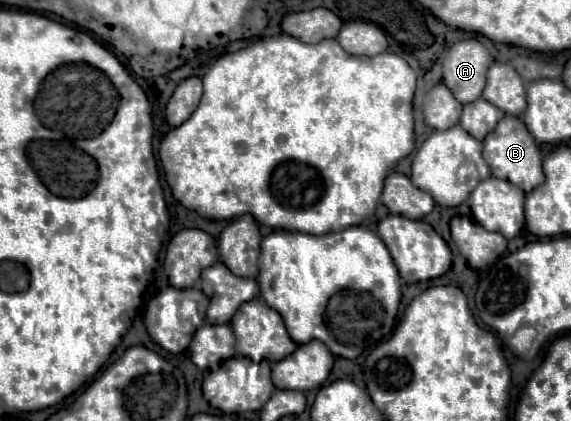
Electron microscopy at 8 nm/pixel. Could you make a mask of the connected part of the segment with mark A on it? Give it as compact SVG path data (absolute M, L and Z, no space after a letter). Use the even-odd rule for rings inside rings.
M458 41L450 47L442 65L444 85L460 103L472 103L482 95L492 61L492 55L480 41Z

